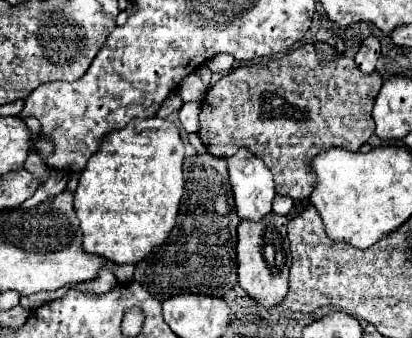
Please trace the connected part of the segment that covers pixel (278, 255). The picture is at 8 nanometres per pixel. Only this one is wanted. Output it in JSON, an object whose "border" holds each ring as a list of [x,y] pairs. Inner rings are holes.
{"border":[[[271,212],[261,222],[241,220],[239,242],[237,242],[237,262],[239,262],[239,286],[265,308],[277,306],[289,292],[289,266],[291,250],[287,240],[287,218]]]}

